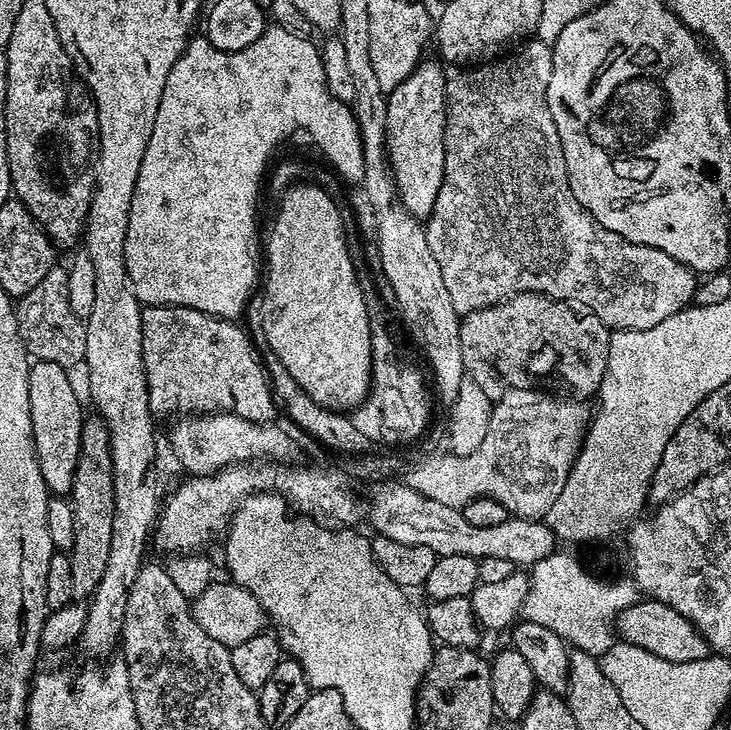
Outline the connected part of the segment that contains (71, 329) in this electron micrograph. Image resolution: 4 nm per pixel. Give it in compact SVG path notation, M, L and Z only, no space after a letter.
M63 267L51 268L34 286L34 290L19 297L15 305L18 330L29 357L46 362L58 362L64 368L75 369L74 366L83 365L86 354L86 334L84 333L85 321L76 316L70 306L68 293L68 274Z

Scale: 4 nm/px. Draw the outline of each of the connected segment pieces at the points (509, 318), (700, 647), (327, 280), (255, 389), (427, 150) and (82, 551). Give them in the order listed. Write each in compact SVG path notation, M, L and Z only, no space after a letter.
M517 292L516 295L492 304L488 308L475 308L473 312L463 313L460 322L460 341L462 342L462 362L467 379L473 380L486 390L486 394L496 398L502 387L496 381L496 368L521 368L528 376L548 376L556 371L581 397L599 393L600 383L606 374L610 358L610 338L612 332L594 315L581 310L566 300L552 300L537 292Z
M640 598L635 604L621 607L614 620L614 628L623 643L650 650L650 654L666 658L666 662L694 662L710 655L706 638L689 620L682 618L682 614L668 604L651 598Z
M319 183L298 184L283 193L280 213L268 236L268 277L262 280L264 297L260 300L258 315L270 350L274 350L290 378L294 378L294 382L298 382L318 406L344 414L365 400L372 385L370 318L366 314L360 280L355 277L347 253L336 202L328 197Z
M167 304L145 307L142 311L142 362L148 387L148 405L153 415L167 412L196 414L201 410L228 412L252 423L266 424L277 415L278 405L272 398L272 385L263 363L252 346L252 338L239 323L221 320L193 308L178 308Z
M421 63L398 87L387 93L384 150L388 154L388 167L401 204L417 218L427 218L432 213L444 177L446 72L436 64Z
M99 415L87 417L82 426L78 466L70 493L72 517L74 518L74 542L70 549L74 597L87 601L94 594L106 562L110 562L110 534L114 531L114 474L112 473L112 450L108 427Z

